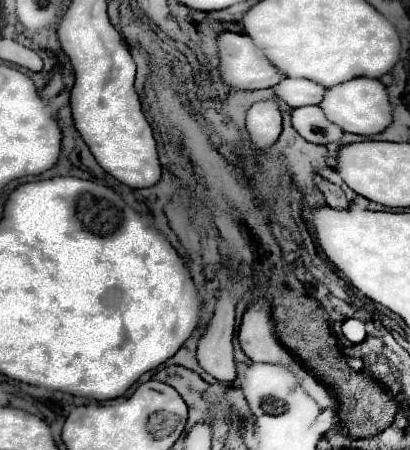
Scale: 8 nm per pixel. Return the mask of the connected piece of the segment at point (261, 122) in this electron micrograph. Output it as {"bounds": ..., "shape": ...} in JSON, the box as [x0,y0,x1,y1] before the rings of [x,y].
{"bounds":[247,101,281,151],"shape":[[[273,101],[255,103],[247,111],[247,131],[255,151],[265,151],[281,135],[281,113]]]}

